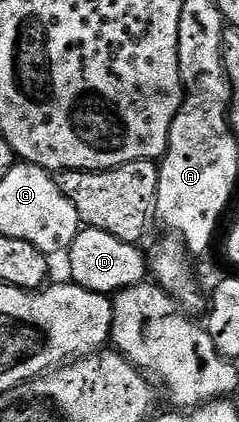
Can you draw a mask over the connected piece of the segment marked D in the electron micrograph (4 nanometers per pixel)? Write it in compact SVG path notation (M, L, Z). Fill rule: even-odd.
M93 226L81 229L79 236L66 251L68 270L71 281L75 285L86 288L90 292L115 295L145 281L150 266L146 261L146 254L140 251L139 245L118 240L118 236L110 236L110 232L102 232Z

